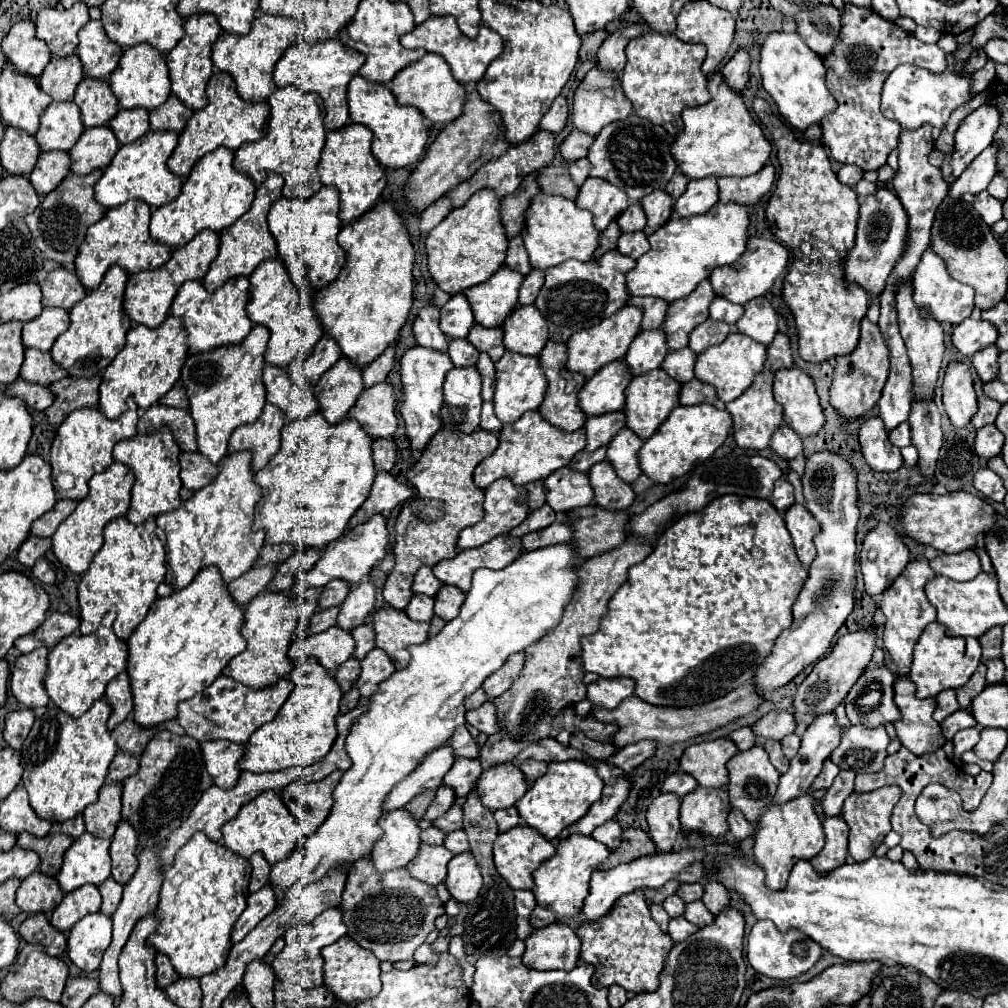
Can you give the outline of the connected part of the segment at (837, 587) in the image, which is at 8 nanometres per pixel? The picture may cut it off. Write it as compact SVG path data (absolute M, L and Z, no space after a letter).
M815 452L807 456L805 472L801 476L805 508L819 520L821 532L815 536L817 558L809 566L809 576L803 582L799 598L793 606L793 624L775 640L771 656L755 670L753 686L759 696L789 684L809 664L821 660L837 630L843 626L853 610L855 592L855 534L859 522L859 492L857 470L837 452Z

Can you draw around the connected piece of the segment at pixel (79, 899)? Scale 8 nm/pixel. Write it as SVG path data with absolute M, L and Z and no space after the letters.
M85 884L77 888L75 892L65 894L61 904L53 910L49 922L55 926L59 932L67 932L77 924L83 916L97 912L101 906L101 894L97 892L97 886Z

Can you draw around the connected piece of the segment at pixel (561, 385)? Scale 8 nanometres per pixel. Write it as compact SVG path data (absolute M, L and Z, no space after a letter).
M549 340L547 346L543 348L543 352L539 354L539 362L541 362L541 368L543 368L545 378L547 378L547 392L545 392L545 398L539 406L539 414L541 414L541 418L545 418L555 428L561 428L563 432L575 432L585 422L585 414L581 412L579 400L577 400L577 394L585 384L585 376L565 370L565 360L567 360L565 344L559 344L553 340Z

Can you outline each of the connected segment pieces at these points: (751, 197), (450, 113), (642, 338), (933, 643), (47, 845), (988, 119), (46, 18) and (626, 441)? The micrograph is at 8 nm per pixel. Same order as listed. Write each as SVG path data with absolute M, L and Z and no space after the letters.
M771 164L747 178L721 178L717 180L719 200L723 204L733 202L741 206L753 206L771 190L773 182L775 182L775 168Z
M425 54L415 64L409 64L401 72L397 72L389 88L397 98L399 106L413 106L427 120L439 122L439 124L453 122L461 114L461 108L465 102L465 88L457 84L457 80L453 80L453 74L449 72L449 64L445 64L441 56L433 56L433 54Z
M661 330L639 332L631 342L623 362L627 364L633 376L641 376L649 370L661 368L661 362L667 356L667 352L669 350L665 344L665 334Z
M931 622L925 632L921 634L921 640L917 642L915 648L915 656L913 656L913 664L911 664L911 672L909 678L915 682L917 686L917 698L935 698L939 692L947 690L947 688L961 688L971 674L975 672L977 664L965 664L965 638L961 636L947 636L945 634L945 626L941 626L939 622Z
M53 830L43 838L35 838L25 832L21 836L17 836L19 848L33 850L39 854L39 858L41 858L39 872L45 876L57 876L57 872L61 870L61 864L63 864L63 854L71 844L73 844L73 838L59 830Z
M987 104L973 110L955 132L955 146L949 154L945 154L941 176L947 184L953 184L965 168L993 142L993 134L999 128L999 116L995 108Z
M73 4L69 10L65 8L47 8L47 10L41 10L35 18L35 28L37 28L37 38L43 40L53 58L65 58L65 56L71 56L75 54L77 50L77 44L79 44L79 38L77 38L77 32L89 22L89 10L85 8L85 4Z
M623 428L607 444L607 460L615 468L617 476L621 480L625 480L627 484L635 482L641 476L641 468L639 468L639 460L637 460L637 452L639 452L641 444L643 444L643 440L637 434L633 434L633 430L629 430L629 428Z

